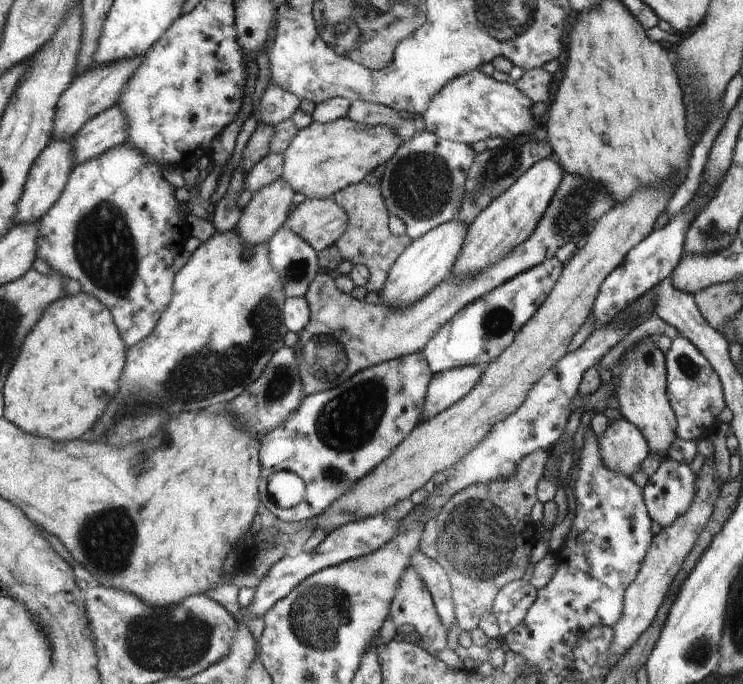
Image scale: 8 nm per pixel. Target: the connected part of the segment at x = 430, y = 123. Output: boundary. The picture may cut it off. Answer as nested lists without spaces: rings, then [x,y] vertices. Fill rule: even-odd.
[[[478,69],[477,71],[469,72],[464,76],[458,77],[457,79],[454,79],[452,83],[448,83],[445,87],[442,87],[441,91],[438,92],[438,94],[433,98],[432,102],[430,102],[429,107],[423,112],[422,118],[424,119],[424,123],[422,122],[422,126],[424,124],[426,125],[426,131],[430,131],[436,136],[442,137],[443,139],[458,141],[459,143],[466,143],[467,145],[471,146],[474,143],[481,143],[486,139],[493,139],[494,137],[504,138],[505,141],[508,141],[512,140],[512,138],[517,138],[520,135],[529,137],[538,135],[538,130],[540,130],[540,126],[542,126],[542,124],[540,124],[539,122],[539,128],[536,129],[536,122],[534,122],[534,118],[532,118],[532,102],[530,102],[529,97],[527,97],[525,93],[523,93],[521,89],[517,87],[516,84],[500,84],[500,82],[496,82],[496,80],[492,80],[492,78],[488,78],[488,80],[486,80],[486,76],[482,74],[480,69]]]

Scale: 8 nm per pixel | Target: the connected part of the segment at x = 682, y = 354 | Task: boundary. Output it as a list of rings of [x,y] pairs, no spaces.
[[[686,337],[672,339],[672,346],[666,353],[666,368],[669,368],[669,400],[677,417],[678,438],[694,440],[718,424],[718,414],[727,406],[724,404],[724,385],[716,369],[697,345]]]

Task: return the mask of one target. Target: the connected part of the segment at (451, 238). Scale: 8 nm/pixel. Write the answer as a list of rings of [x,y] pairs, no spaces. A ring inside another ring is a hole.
[[[454,220],[433,228],[432,231],[428,231],[418,239],[412,239],[405,252],[390,270],[388,282],[384,290],[380,292],[380,302],[392,306],[408,307],[422,300],[440,283],[444,283],[462,252],[467,234],[468,227]]]

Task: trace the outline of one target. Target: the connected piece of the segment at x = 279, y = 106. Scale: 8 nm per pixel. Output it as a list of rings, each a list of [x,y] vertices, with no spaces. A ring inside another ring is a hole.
[[[272,85],[262,90],[260,101],[254,108],[254,115],[259,123],[276,125],[283,120],[290,119],[301,103],[300,98],[283,88]]]

